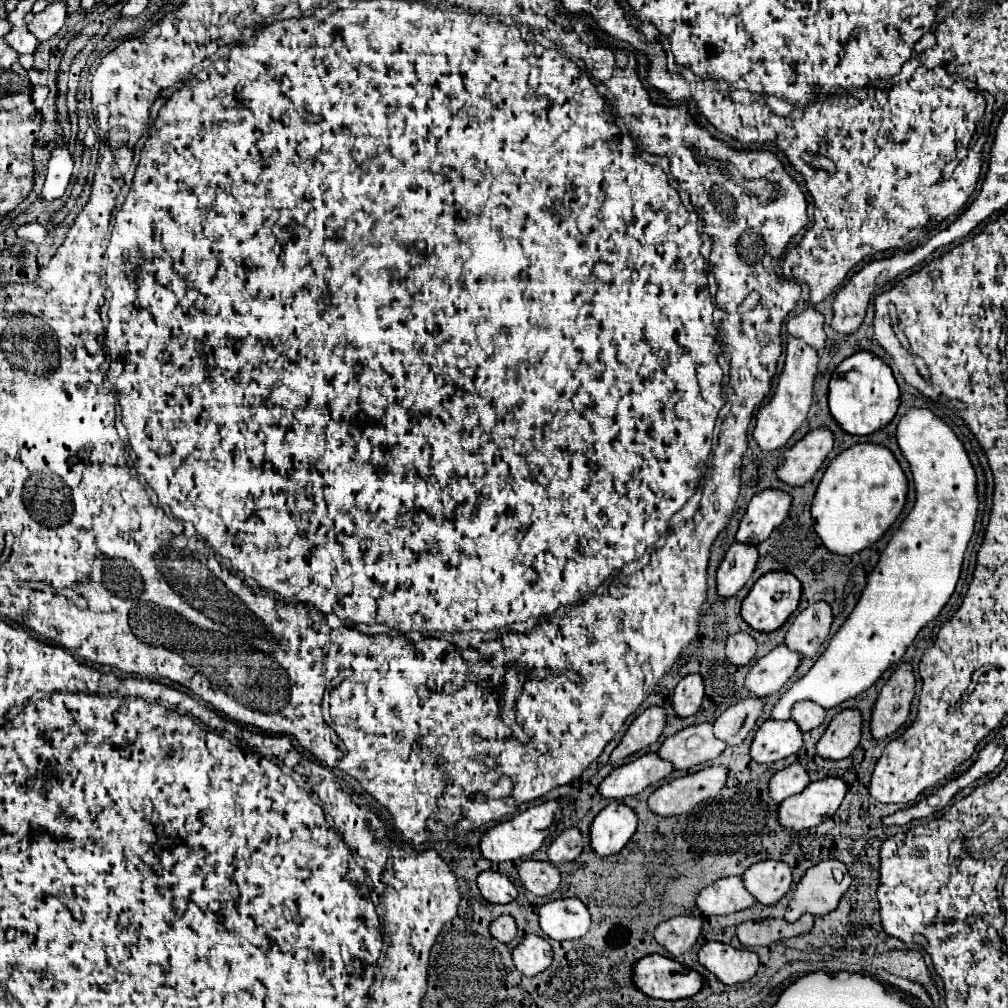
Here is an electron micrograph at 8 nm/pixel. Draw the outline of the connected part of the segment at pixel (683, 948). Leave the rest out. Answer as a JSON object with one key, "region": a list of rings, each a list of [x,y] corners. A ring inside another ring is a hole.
{"region":[[[676,916],[662,922],[654,936],[670,954],[680,956],[688,952],[702,934],[702,920],[696,916]]]}

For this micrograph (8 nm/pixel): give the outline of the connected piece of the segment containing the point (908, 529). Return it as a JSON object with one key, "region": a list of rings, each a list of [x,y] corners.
{"region":[[[910,408],[898,422],[896,438],[902,454],[910,462],[910,470],[916,486],[916,504],[884,550],[884,558],[888,562],[876,564],[872,576],[868,578],[866,588],[860,594],[856,608],[852,610],[848,620],[842,624],[842,628],[832,636],[828,648],[814,662],[808,674],[796,680],[792,688],[774,706],[770,714],[770,718],[774,720],[788,720],[792,706],[802,700],[812,700],[822,708],[830,710],[840,702],[850,700],[862,694],[864,690],[868,690],[884,674],[886,668],[900,662],[906,648],[914,642],[916,634],[940,614],[940,610],[946,606],[946,602],[950,600],[956,588],[962,562],[964,562],[964,552],[974,532],[974,522],[978,514],[976,472],[972,468],[972,462],[968,458],[964,444],[954,434],[954,430],[942,418],[938,418],[926,408]]]}

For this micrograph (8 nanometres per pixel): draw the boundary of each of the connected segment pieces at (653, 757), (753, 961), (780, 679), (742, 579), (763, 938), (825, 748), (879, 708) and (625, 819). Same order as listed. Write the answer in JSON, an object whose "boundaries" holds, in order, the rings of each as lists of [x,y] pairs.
{"boundaries":[[[[648,752],[620,768],[614,768],[598,786],[600,794],[604,798],[626,798],[626,796],[636,796],[644,788],[658,784],[666,776],[670,776],[674,766],[666,760],[662,760],[656,752]]],[[[706,942],[698,952],[698,960],[724,984],[742,984],[750,980],[760,964],[756,952],[738,950],[722,942]]],[[[780,644],[754,664],[746,676],[746,688],[756,696],[776,694],[794,676],[800,662],[800,654],[792,652],[786,644]]],[[[734,542],[718,568],[718,594],[722,598],[734,596],[752,576],[756,560],[758,560],[758,546],[752,548],[752,544]]],[[[804,914],[796,922],[786,922],[784,918],[764,918],[764,920],[748,920],[738,926],[738,940],[746,948],[756,948],[756,946],[768,946],[772,942],[780,942],[792,936],[800,936],[812,930],[814,916]]],[[[856,708],[842,710],[828,724],[826,732],[816,744],[816,750],[822,758],[842,760],[852,754],[852,750],[860,744],[862,734],[862,714]]],[[[900,664],[886,686],[880,690],[880,696],[872,710],[872,736],[876,740],[888,738],[900,726],[906,724],[910,714],[910,704],[914,698],[916,676],[912,664]]],[[[612,802],[608,804],[592,822],[590,826],[590,842],[592,848],[600,856],[616,854],[626,846],[632,838],[638,824],[638,816],[626,804]]]]}

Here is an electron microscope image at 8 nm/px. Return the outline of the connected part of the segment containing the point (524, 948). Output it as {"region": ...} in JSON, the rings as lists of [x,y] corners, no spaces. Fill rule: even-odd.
{"region":[[[526,936],[512,952],[514,964],[520,974],[536,976],[544,972],[552,962],[552,948],[546,938],[542,936]]]}

